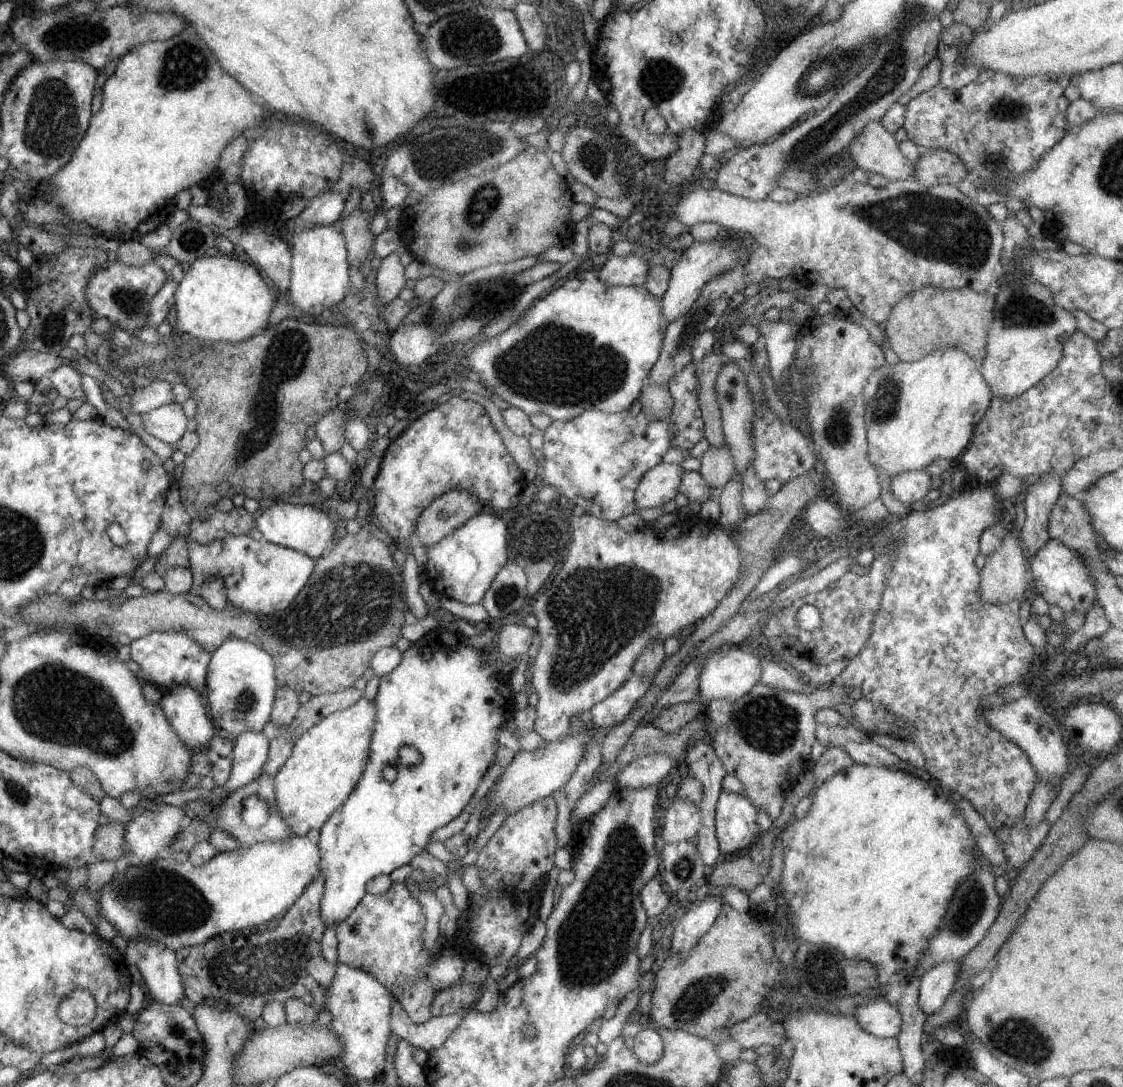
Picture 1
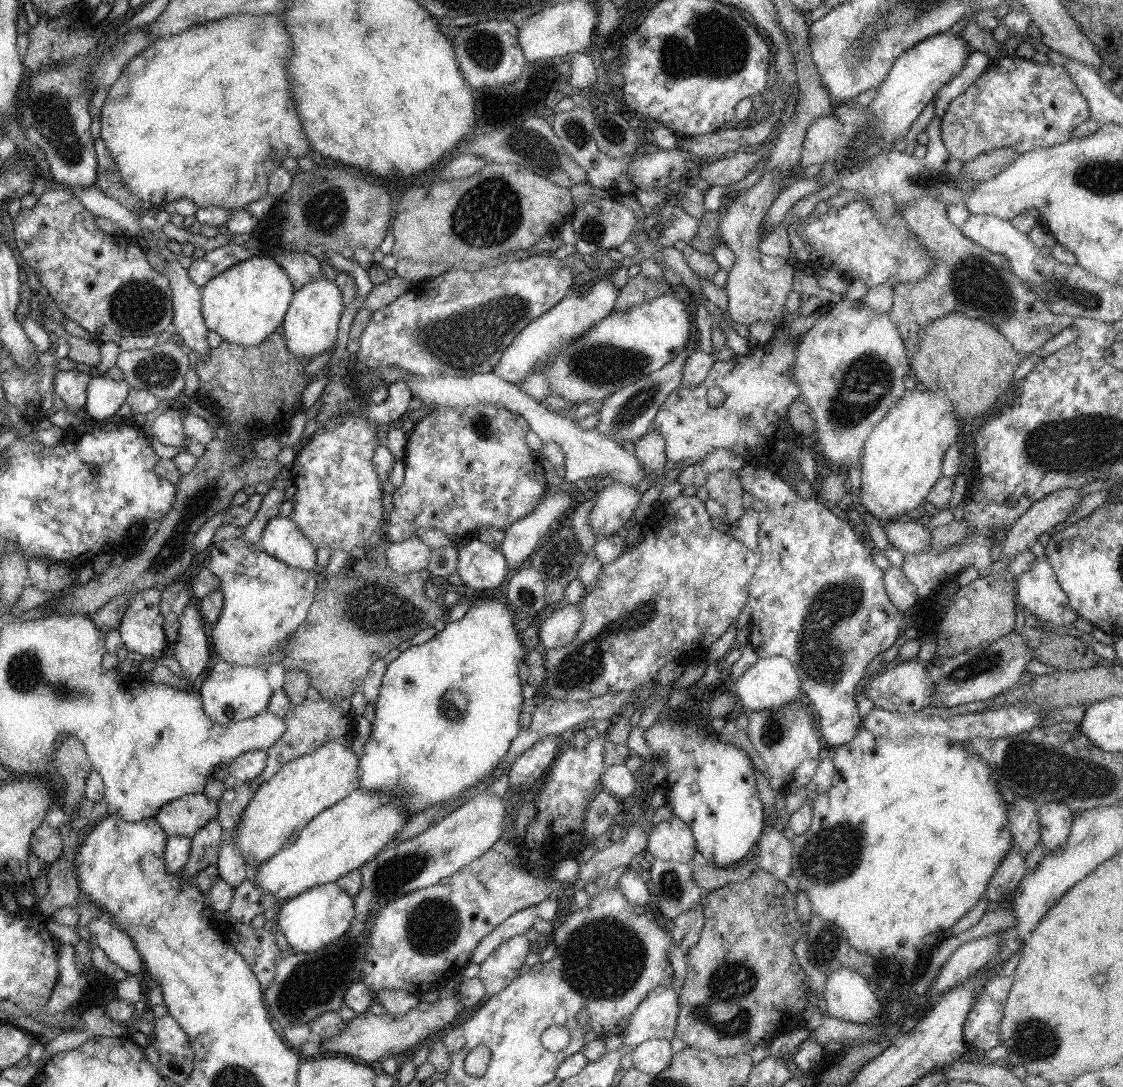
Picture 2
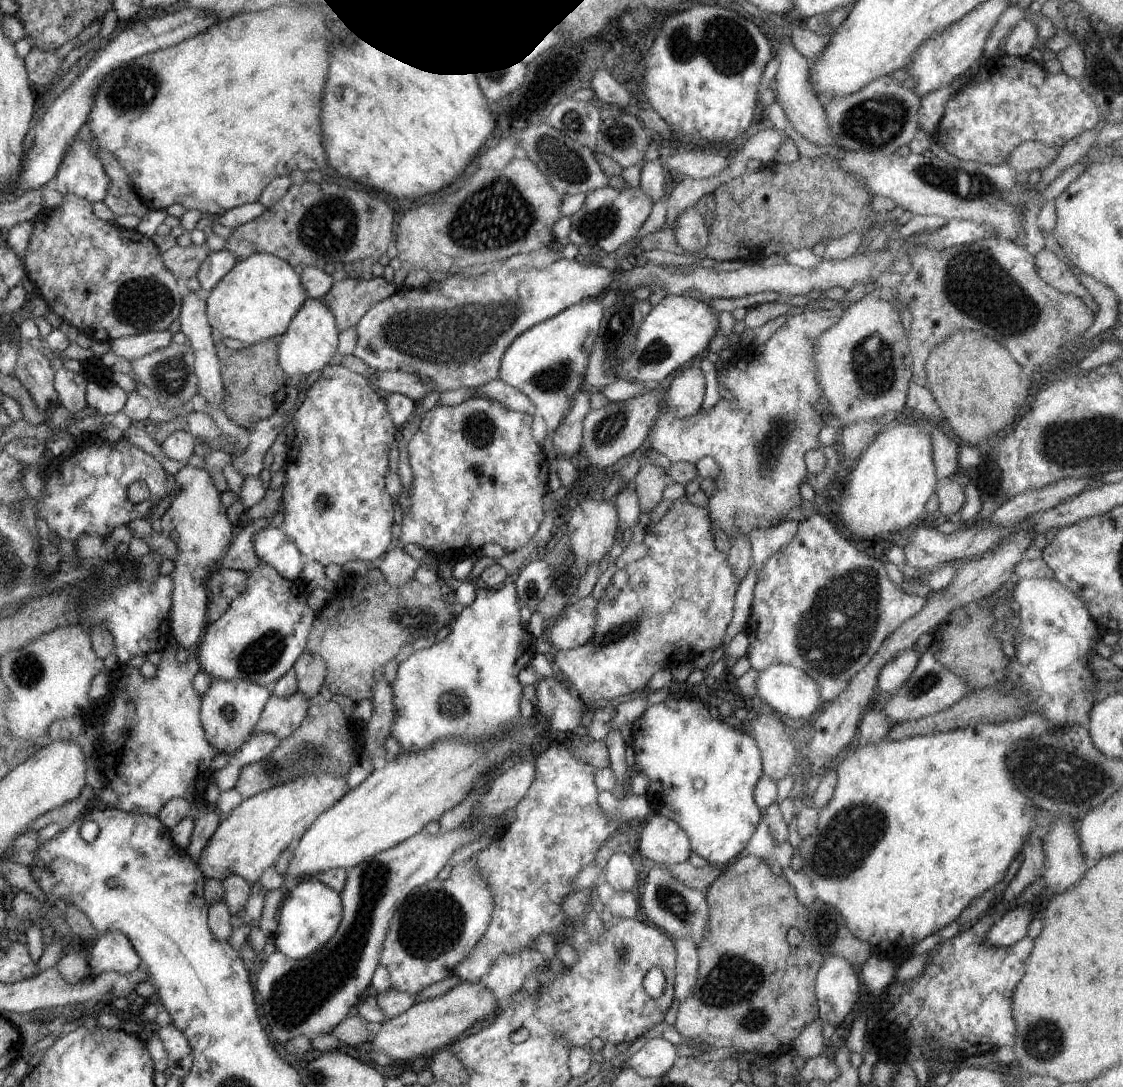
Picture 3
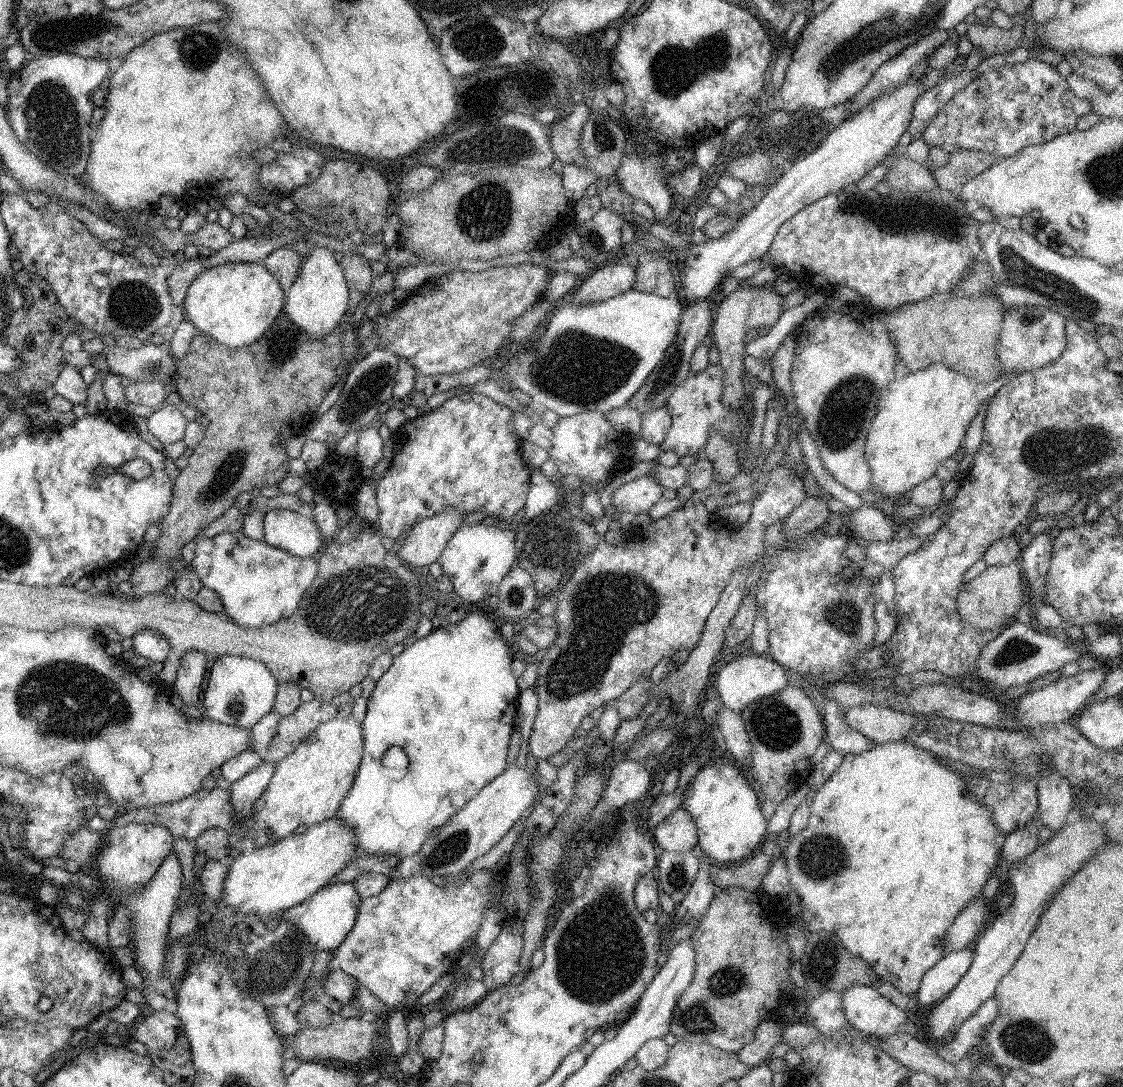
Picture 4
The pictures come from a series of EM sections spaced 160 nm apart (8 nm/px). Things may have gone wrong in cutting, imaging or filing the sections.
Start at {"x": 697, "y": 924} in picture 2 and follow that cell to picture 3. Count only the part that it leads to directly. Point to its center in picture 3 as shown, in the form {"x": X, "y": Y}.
{"x": 687, "y": 967}

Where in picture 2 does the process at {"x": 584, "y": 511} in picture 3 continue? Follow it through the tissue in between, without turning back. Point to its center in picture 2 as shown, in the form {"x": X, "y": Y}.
{"x": 618, "y": 502}

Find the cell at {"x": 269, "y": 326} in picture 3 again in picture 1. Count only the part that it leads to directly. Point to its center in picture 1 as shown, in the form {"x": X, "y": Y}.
{"x": 219, "y": 301}

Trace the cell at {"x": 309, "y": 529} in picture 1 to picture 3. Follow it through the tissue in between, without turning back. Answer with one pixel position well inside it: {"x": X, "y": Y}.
{"x": 272, "y": 545}

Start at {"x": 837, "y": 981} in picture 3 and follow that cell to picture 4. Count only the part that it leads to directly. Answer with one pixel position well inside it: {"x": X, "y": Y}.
{"x": 873, "y": 1014}

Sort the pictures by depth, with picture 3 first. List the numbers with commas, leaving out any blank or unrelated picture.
3, 2, 4, 1

